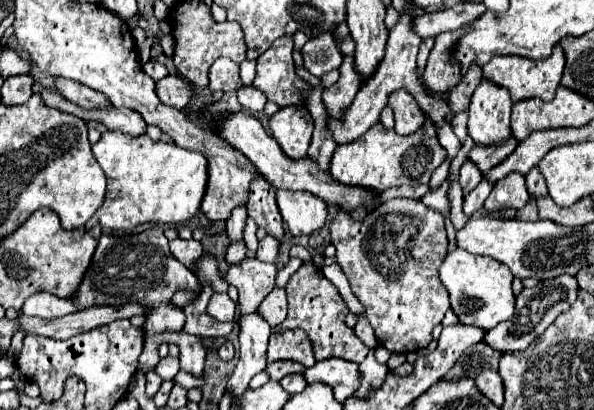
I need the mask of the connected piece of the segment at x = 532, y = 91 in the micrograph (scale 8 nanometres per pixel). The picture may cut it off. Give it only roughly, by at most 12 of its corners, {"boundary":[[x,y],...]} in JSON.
{"boundary":[[560,44],[548,60],[496,56],[484,78],[512,102],[552,100],[564,70]]}

